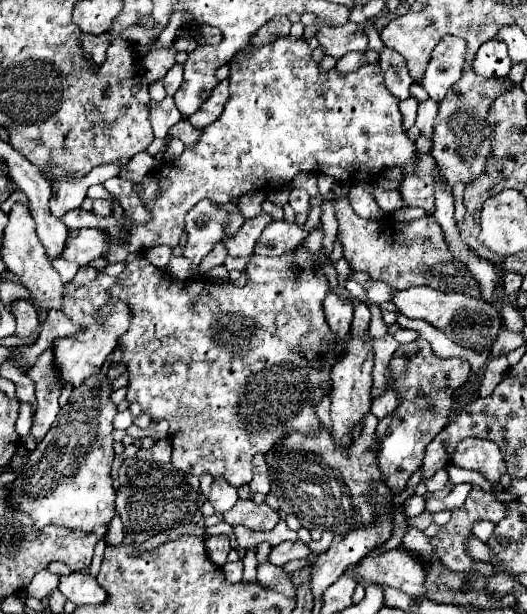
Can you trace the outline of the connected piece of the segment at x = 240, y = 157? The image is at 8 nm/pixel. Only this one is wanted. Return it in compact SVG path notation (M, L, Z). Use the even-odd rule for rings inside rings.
M281 36L267 46L251 44L249 50L237 52L231 58L229 66L231 66L231 74L229 74L231 98L227 100L223 114L211 126L201 130L201 138L197 140L197 144L187 146L177 160L173 160L171 164L167 162L159 164L161 168L149 174L153 180L159 182L159 190L155 198L149 200L149 204L145 204L145 208L151 214L149 222L139 224L131 216L127 216L127 238L123 238L121 242L121 226L113 214L103 218L103 216L97 216L95 212L75 208L61 216L61 222L65 226L71 226L71 228L91 226L91 228L103 230L109 236L109 250L107 254L103 254L103 258L109 264L125 262L125 258L131 252L149 250L161 244L175 248L183 236L183 224L185 224L183 218L187 210L191 210L203 198L211 198L215 204L229 204L231 200L237 200L243 194L253 190L263 190L265 186L268 192L287 186L299 172L319 172L319 174L327 174L335 178L337 182L351 184L357 180L369 182L381 176L381 172L399 166L403 170L403 180L399 184L399 194L403 202L407 206L421 206L427 212L427 216L433 216L435 160L431 152L417 154L415 142L409 140L407 132L403 130L399 100L385 88L379 62L365 64L359 70L349 74L339 74L337 68L323 72L319 64L311 58L311 48L305 42L305 38Z

